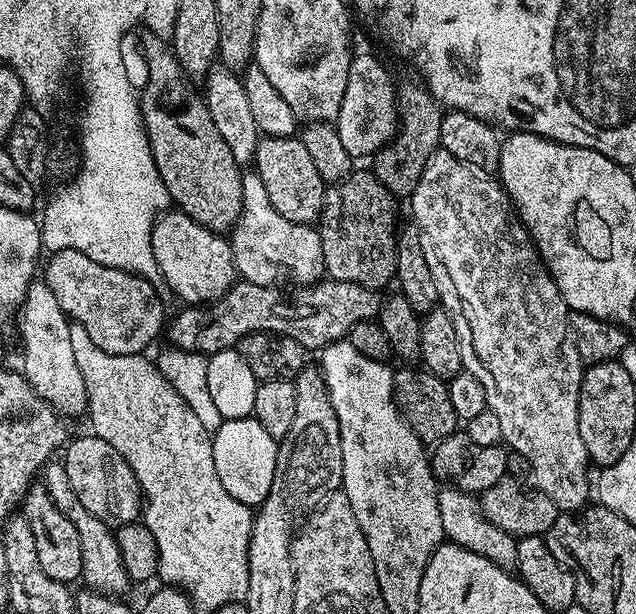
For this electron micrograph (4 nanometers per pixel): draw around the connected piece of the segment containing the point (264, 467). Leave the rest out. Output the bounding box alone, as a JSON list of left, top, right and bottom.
[212,417,279,507]

